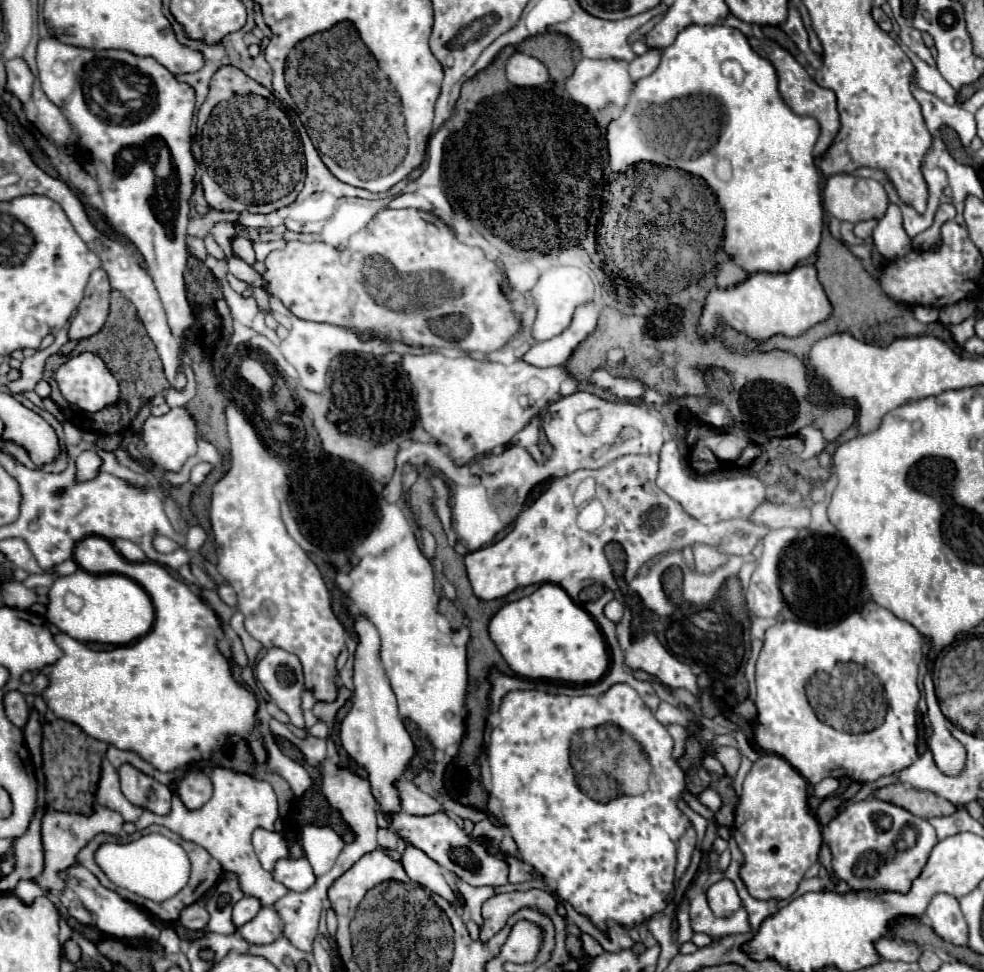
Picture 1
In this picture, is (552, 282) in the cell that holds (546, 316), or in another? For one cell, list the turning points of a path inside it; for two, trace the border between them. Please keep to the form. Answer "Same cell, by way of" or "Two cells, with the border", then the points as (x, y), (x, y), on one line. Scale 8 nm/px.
Same cell, by way of (549, 299)

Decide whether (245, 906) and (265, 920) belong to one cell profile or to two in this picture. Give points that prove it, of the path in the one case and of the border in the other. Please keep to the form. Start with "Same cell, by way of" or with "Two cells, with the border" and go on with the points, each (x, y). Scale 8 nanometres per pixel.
Two cells, with the border (238, 930), (243, 924), (255, 918), (262, 906)

